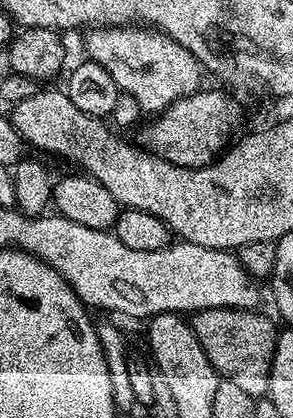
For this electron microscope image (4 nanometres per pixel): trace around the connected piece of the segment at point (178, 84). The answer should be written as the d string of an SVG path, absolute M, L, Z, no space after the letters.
M103 27L84 32L85 51L92 62L103 65L115 80L118 92L135 97L142 112L166 111L175 100L184 95L194 95L202 90L201 63L179 41L167 37L156 29L134 29L128 27Z

